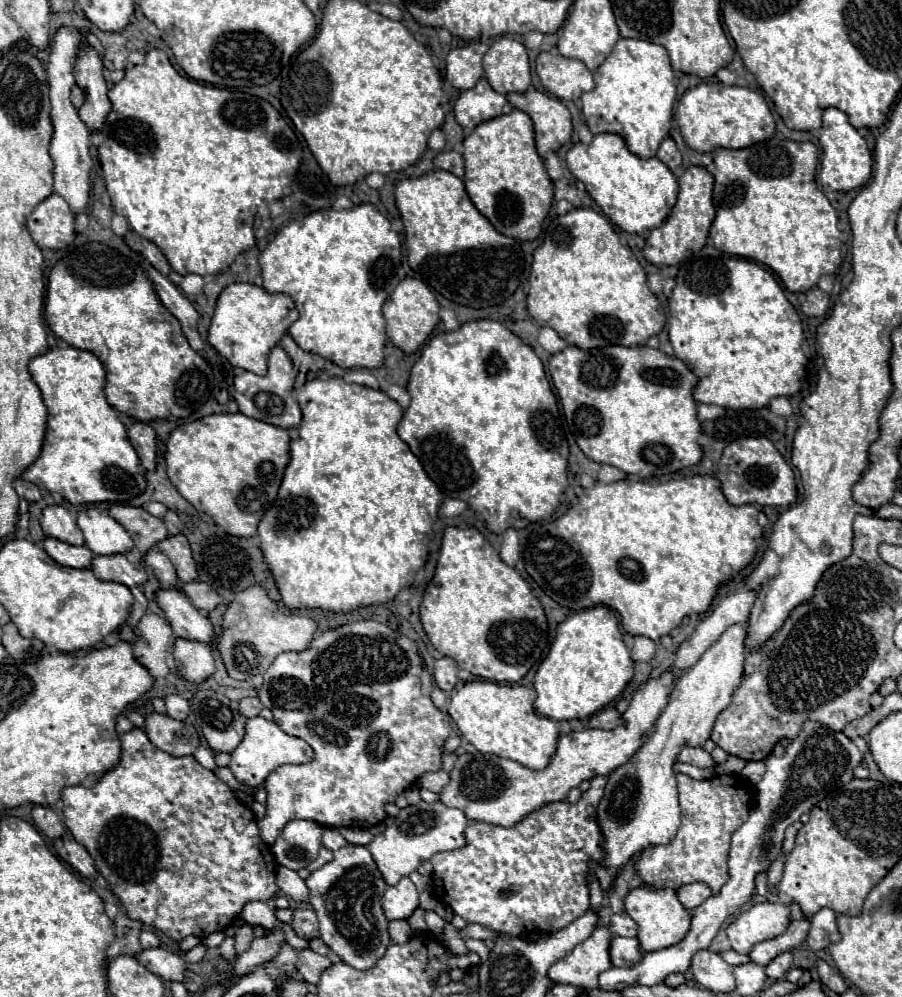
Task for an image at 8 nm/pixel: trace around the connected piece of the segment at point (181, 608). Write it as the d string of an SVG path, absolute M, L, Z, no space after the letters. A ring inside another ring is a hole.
M160 589L156 593L156 601L160 609L164 611L168 623L172 625L172 631L180 639L188 641L200 641L210 645L214 641L214 627L206 615L202 615L184 593L178 589Z

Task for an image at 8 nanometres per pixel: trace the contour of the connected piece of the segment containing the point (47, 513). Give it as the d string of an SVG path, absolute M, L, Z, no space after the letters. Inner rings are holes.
M62 505L46 507L40 519L42 531L46 537L54 537L60 541L66 541L70 545L84 545L84 535L78 529L72 513L64 509Z

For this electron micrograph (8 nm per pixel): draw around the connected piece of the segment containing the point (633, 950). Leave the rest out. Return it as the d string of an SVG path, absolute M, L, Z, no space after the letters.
M614 937L612 947L610 947L610 957L612 957L614 967L632 967L642 961L644 953L642 953L640 941L636 937L634 939Z

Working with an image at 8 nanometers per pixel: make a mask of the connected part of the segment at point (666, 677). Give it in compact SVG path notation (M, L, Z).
M664 669L658 677L650 677L646 683L642 683L636 689L628 709L622 713L624 723L616 729L584 729L578 733L574 731L568 735L560 735L556 755L552 757L550 765L542 771L524 769L524 765L516 765L516 761L508 761L496 755L460 755L454 769L450 771L450 783L440 791L440 801L448 807L462 809L468 819L502 827L516 825L528 813L534 813L544 805L564 801L572 787L580 787L582 781L590 781L596 775L610 775L616 767L624 765L640 749L640 745L644 745L650 729L654 727L662 709L670 701L674 681L674 669Z

